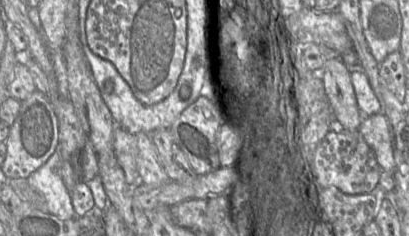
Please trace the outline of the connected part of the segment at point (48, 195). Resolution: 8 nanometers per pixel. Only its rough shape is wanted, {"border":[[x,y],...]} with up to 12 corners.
{"border":[[58,150],[27,183],[40,192],[46,212],[61,220],[75,217],[60,174]]}

